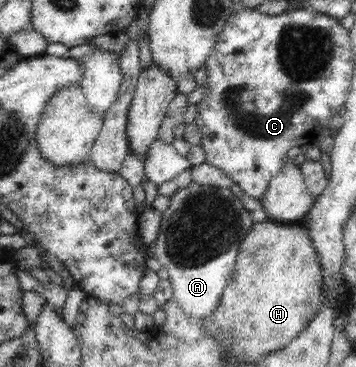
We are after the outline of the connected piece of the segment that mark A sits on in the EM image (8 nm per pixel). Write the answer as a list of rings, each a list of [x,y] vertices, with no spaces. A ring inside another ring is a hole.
[[[193,181],[185,188],[178,189],[171,196],[168,209],[162,214],[160,231],[154,241],[154,257],[162,268],[167,269],[173,285],[172,301],[181,307],[183,313],[200,321],[216,310],[222,293],[237,262],[240,242],[253,226],[250,212],[244,208],[240,198],[227,195],[216,188],[205,188]]]

